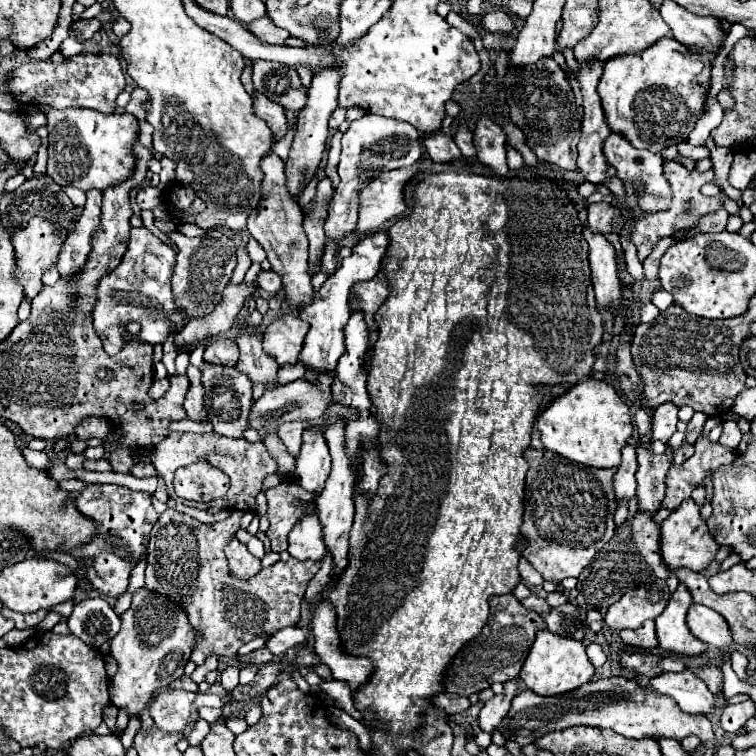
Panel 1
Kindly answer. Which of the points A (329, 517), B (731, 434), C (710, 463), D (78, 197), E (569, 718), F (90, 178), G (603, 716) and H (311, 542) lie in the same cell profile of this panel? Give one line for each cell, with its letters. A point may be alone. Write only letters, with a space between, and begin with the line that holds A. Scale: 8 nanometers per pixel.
A
B
C
D
E G
F
H

